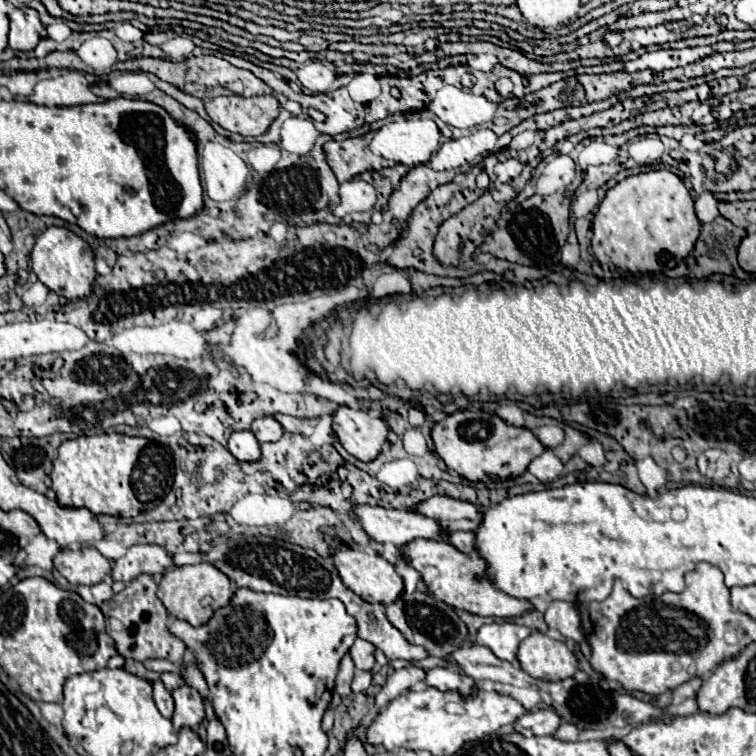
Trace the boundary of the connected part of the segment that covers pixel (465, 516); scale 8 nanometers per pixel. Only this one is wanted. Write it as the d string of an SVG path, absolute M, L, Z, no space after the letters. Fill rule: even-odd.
M432 496L430 500L418 504L414 510L436 518L448 530L478 530L484 518L482 508L478 504L448 496Z

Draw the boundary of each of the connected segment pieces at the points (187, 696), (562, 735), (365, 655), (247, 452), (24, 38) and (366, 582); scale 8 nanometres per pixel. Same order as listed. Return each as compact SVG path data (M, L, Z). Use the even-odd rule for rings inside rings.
M178 686L174 692L174 702L176 702L176 712L172 716L172 724L176 730L180 726L188 726L192 730L198 730L200 722L204 720L204 700L198 694L198 690L190 686Z
M562 724L554 736L563 741L577 741L579 731L577 726L574 726L574 724Z
M356 638L356 642L350 648L350 656L358 670L372 670L374 668L374 646L362 638Z
M236 430L228 438L228 450L244 462L260 458L260 444L250 430Z
M12 8L8 12L10 18L10 48L14 50L34 50L40 42L42 22L34 8Z
M340 546L336 548L334 552L334 566L336 570L340 572L340 578L342 582L354 590L356 594L360 594L364 600L368 602L380 602L380 604L388 604L388 602L394 602L400 592L404 590L404 584L402 584L402 578L396 574L394 566L384 560L380 554L366 554L358 548L350 548L350 546Z

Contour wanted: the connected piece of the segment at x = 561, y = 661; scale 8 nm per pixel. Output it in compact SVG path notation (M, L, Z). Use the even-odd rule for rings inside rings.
M530 634L518 650L520 666L526 674L540 680L564 680L578 672L578 658L564 642L552 640L546 634Z

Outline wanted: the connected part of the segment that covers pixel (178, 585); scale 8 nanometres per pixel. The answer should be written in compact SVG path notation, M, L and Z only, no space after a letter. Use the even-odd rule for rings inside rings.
M210 563L176 566L176 568L168 570L168 574L164 574L158 584L158 598L162 600L166 610L174 618L184 620L192 626L204 626L212 618L214 610L226 606L232 596L234 596L234 592L230 588L228 576ZM207 590L210 590L210 594L207 594ZM208 596L212 596L212 606L204 606L204 598L208 598Z

